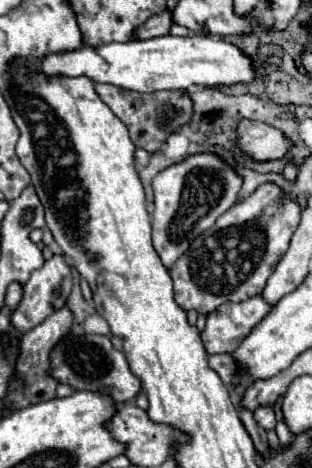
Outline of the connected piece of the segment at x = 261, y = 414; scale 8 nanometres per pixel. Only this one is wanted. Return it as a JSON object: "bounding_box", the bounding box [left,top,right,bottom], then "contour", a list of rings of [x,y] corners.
{"bounding_box":[253,406,277,430],"contour":[[[261,406],[261,408],[257,408],[257,410],[253,412],[253,416],[255,416],[255,422],[257,422],[263,430],[273,430],[275,424],[277,424],[275,412],[273,412],[271,406]]]}

